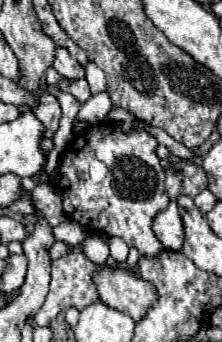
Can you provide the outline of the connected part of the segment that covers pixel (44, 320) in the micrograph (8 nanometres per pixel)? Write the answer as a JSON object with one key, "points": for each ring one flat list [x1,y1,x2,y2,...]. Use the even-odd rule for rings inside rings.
{"points":[[82,244,70,246,68,254,52,260,52,278,50,278,50,292,42,304,42,308,38,310,38,314,34,316,34,326,48,326,60,312,66,312,68,308,76,308,76,310,84,310,86,306,94,304,100,300,96,284,92,280,92,274,98,272,104,264,96,264,92,260,88,260,82,252]]}

